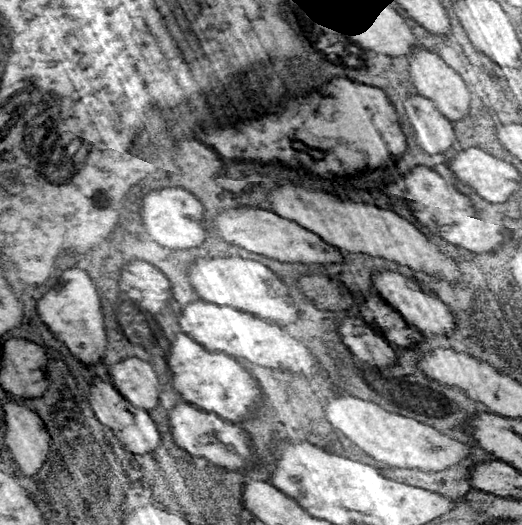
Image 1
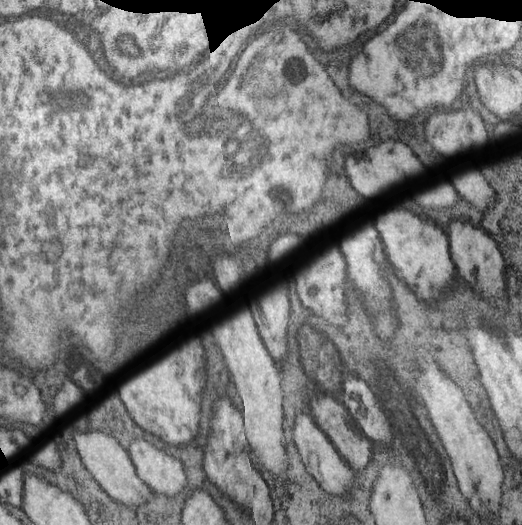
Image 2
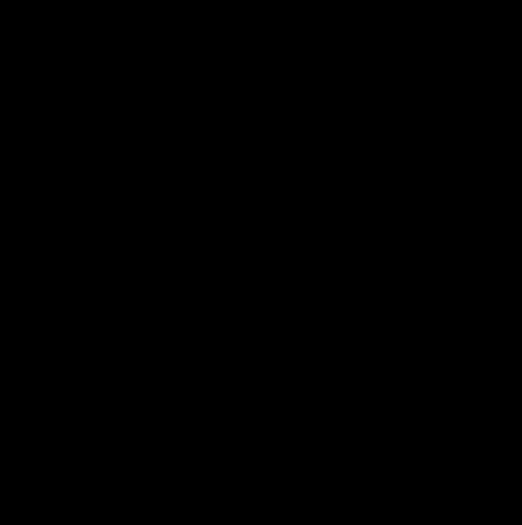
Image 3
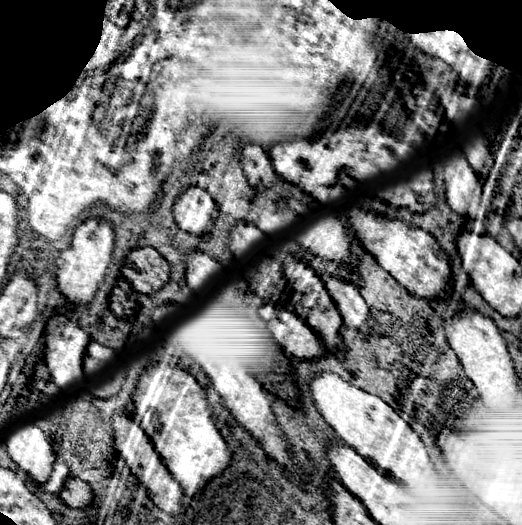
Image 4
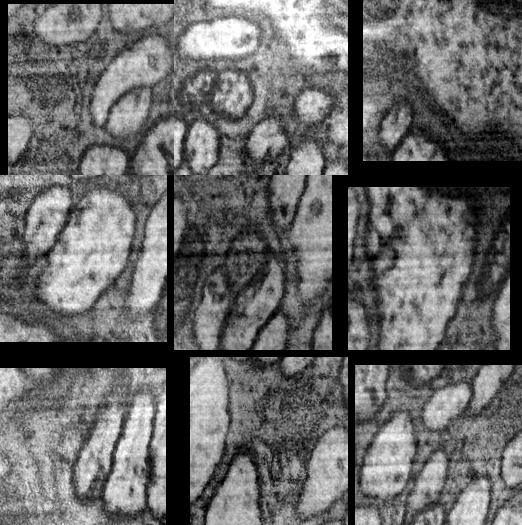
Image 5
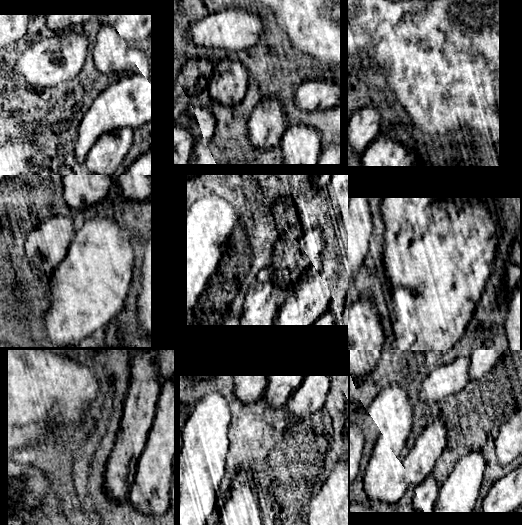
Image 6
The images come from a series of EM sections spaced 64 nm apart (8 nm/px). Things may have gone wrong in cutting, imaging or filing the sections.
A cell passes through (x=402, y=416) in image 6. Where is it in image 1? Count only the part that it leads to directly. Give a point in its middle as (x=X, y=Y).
(x=494, y=180)

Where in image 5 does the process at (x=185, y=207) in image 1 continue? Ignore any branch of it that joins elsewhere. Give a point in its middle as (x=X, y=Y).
(x=312, y=106)

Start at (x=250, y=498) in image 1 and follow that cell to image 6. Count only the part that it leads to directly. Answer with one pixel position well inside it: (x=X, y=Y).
(x=48, y=246)

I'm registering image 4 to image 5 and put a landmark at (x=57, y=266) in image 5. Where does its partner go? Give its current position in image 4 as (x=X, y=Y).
(x=172, y=445)

